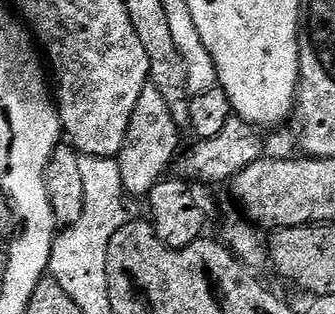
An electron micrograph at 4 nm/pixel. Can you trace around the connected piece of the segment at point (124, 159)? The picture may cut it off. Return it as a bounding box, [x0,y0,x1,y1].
[117,86,180,197]

